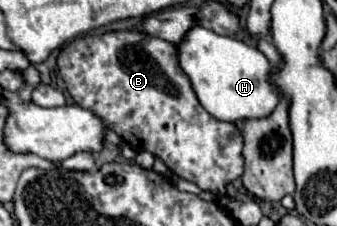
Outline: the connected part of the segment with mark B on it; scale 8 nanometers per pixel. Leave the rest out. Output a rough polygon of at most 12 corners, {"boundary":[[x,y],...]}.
{"boundary":[[109,30],[69,42],[73,100],[135,152],[225,196],[235,124],[201,108],[177,46]]}

